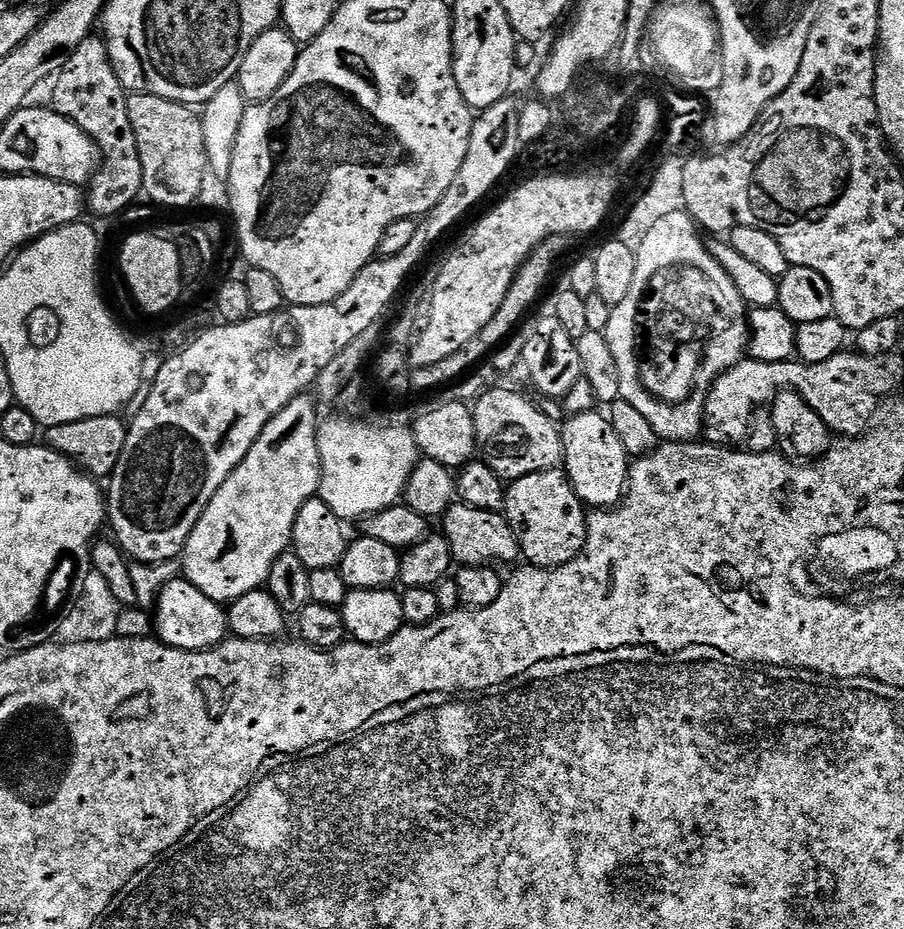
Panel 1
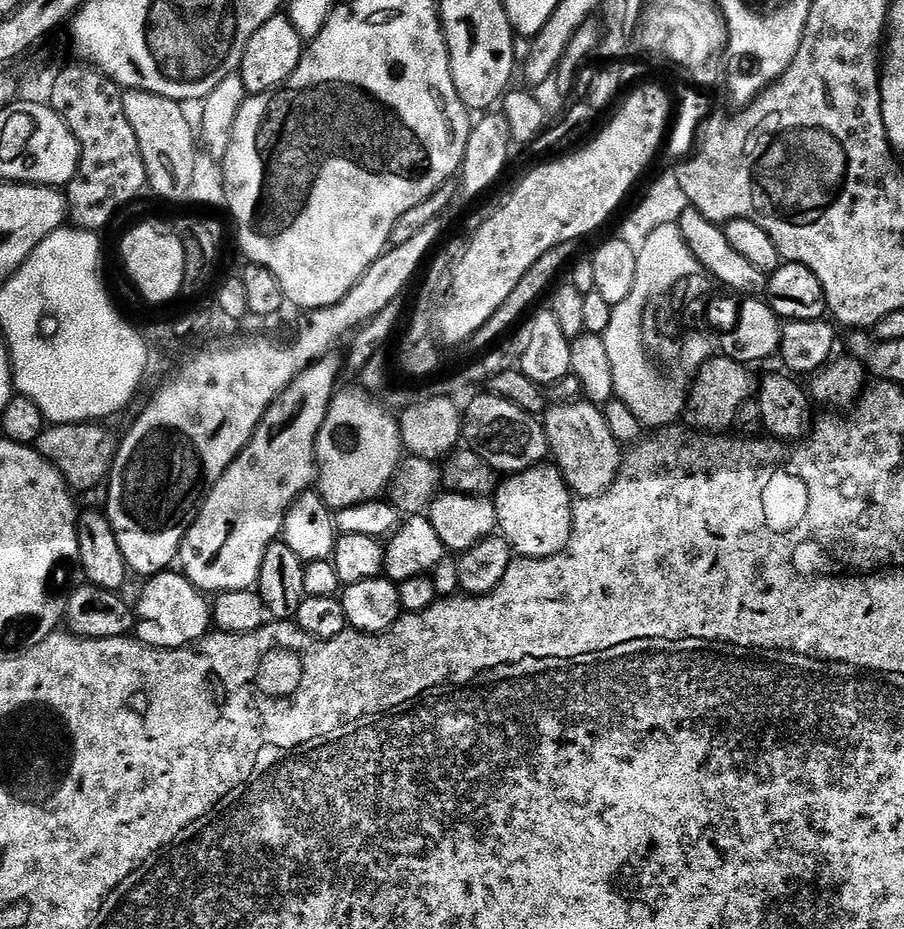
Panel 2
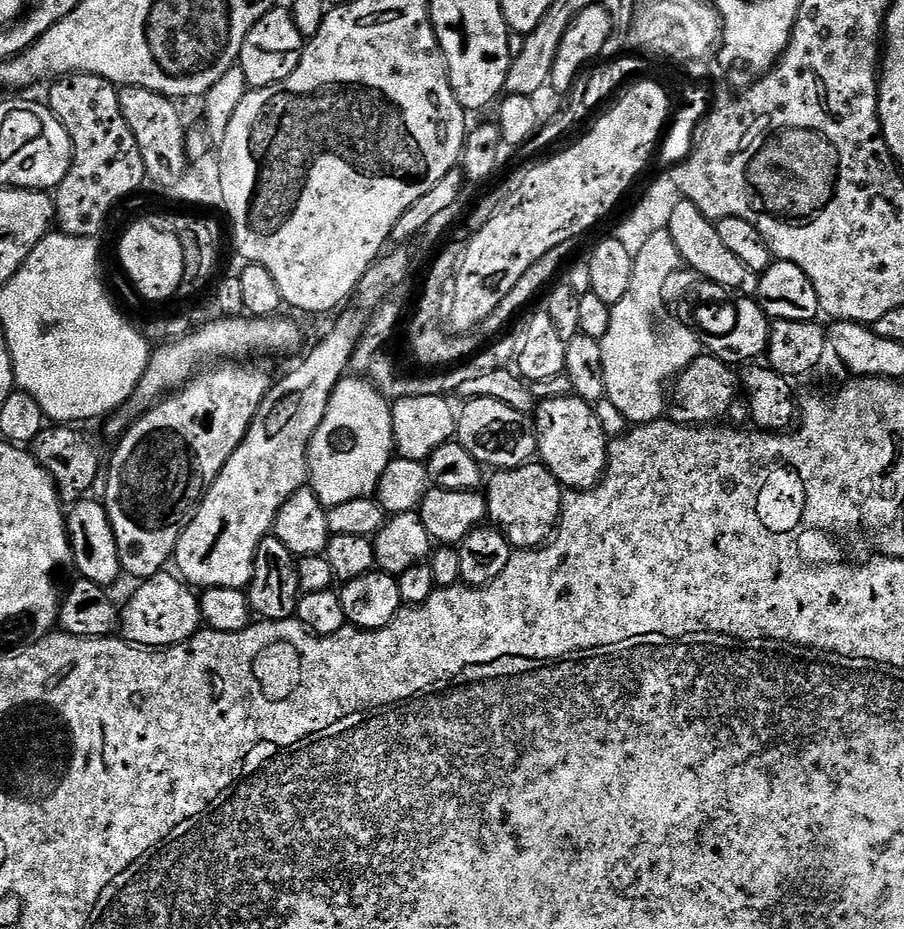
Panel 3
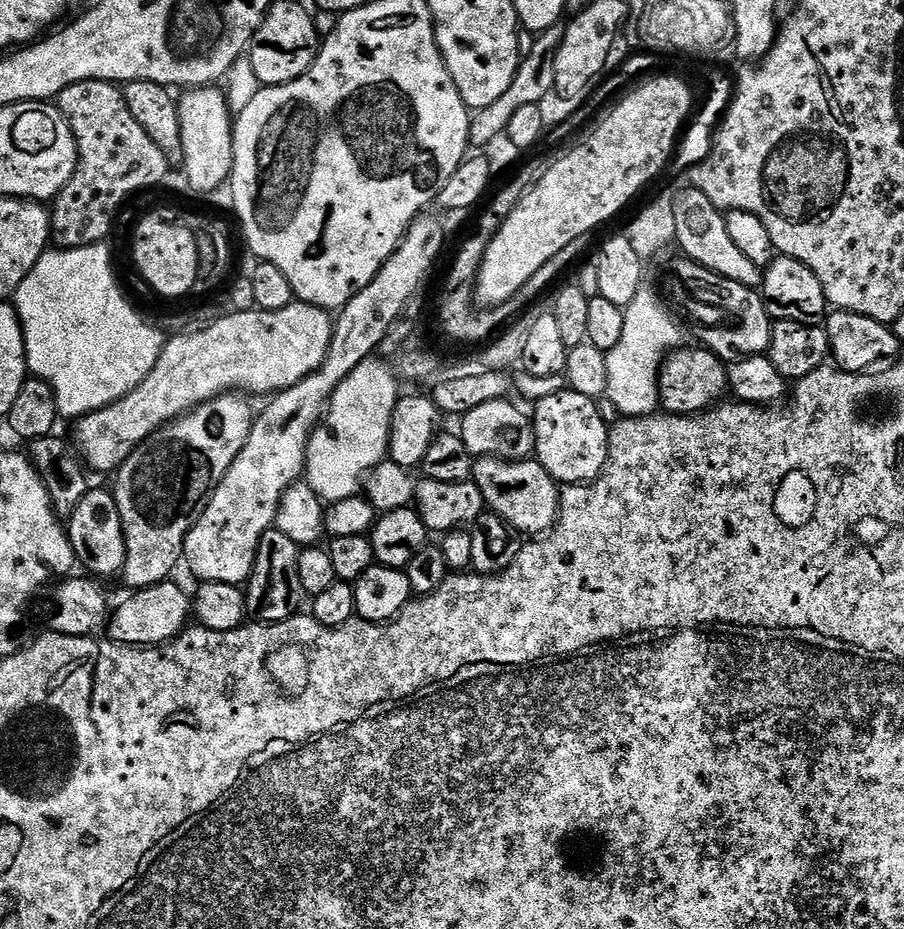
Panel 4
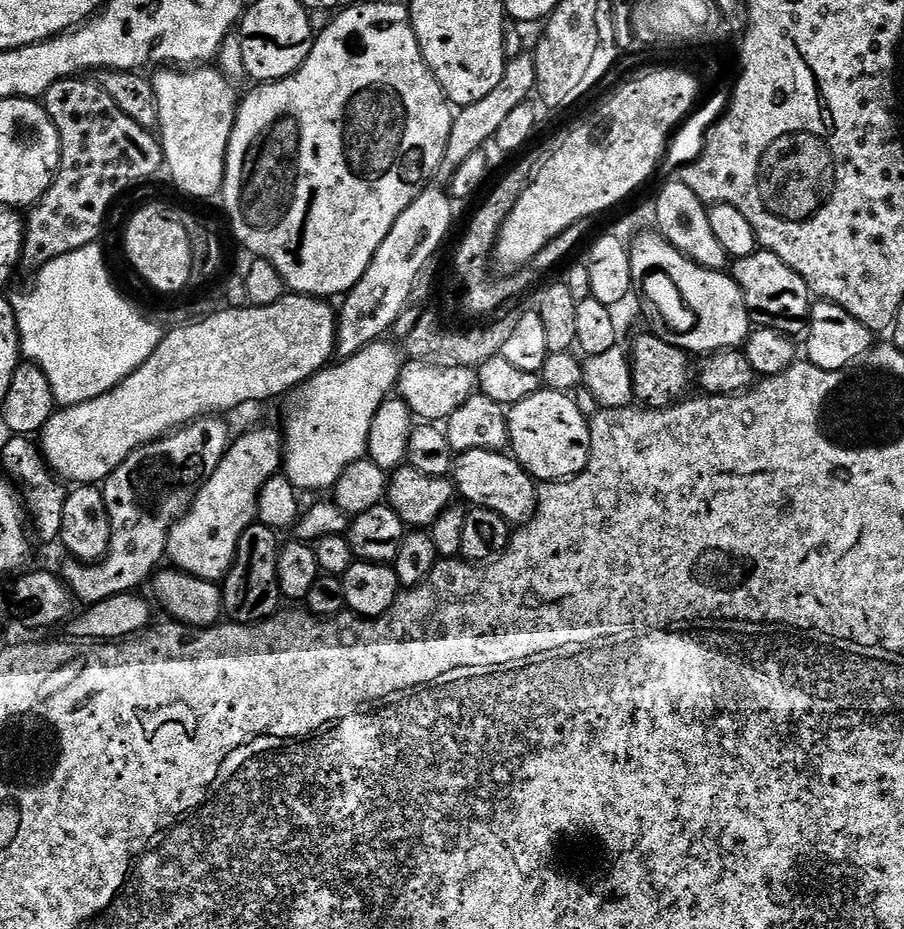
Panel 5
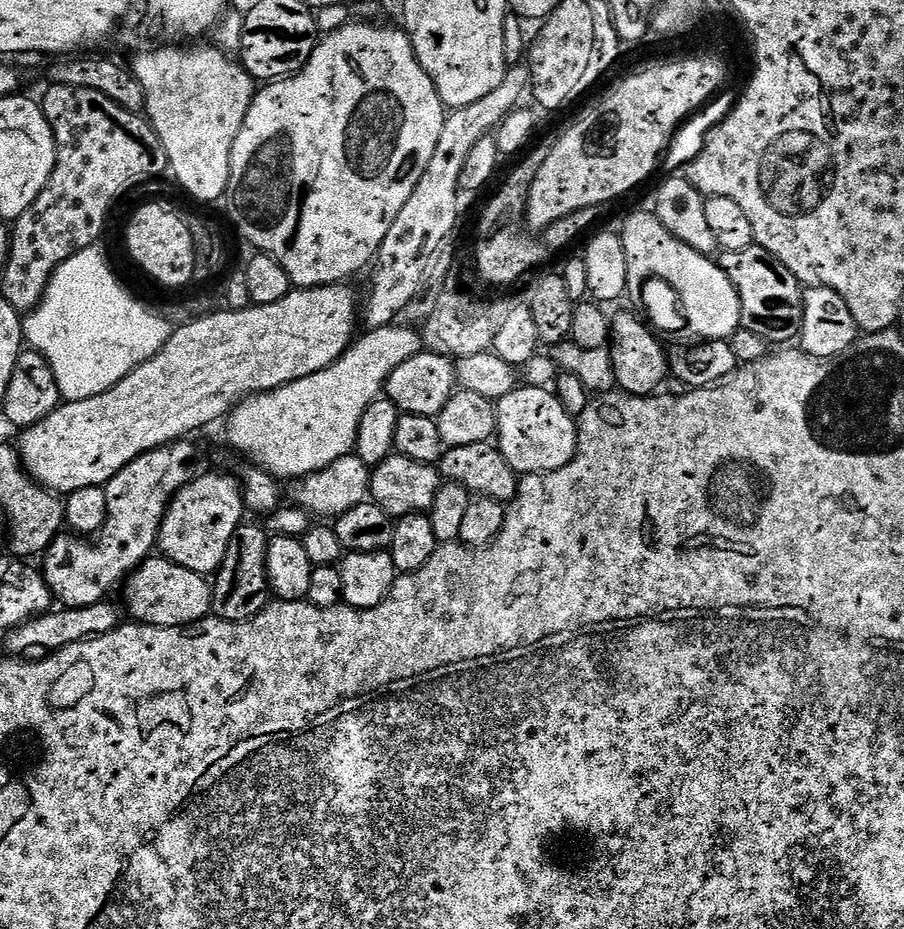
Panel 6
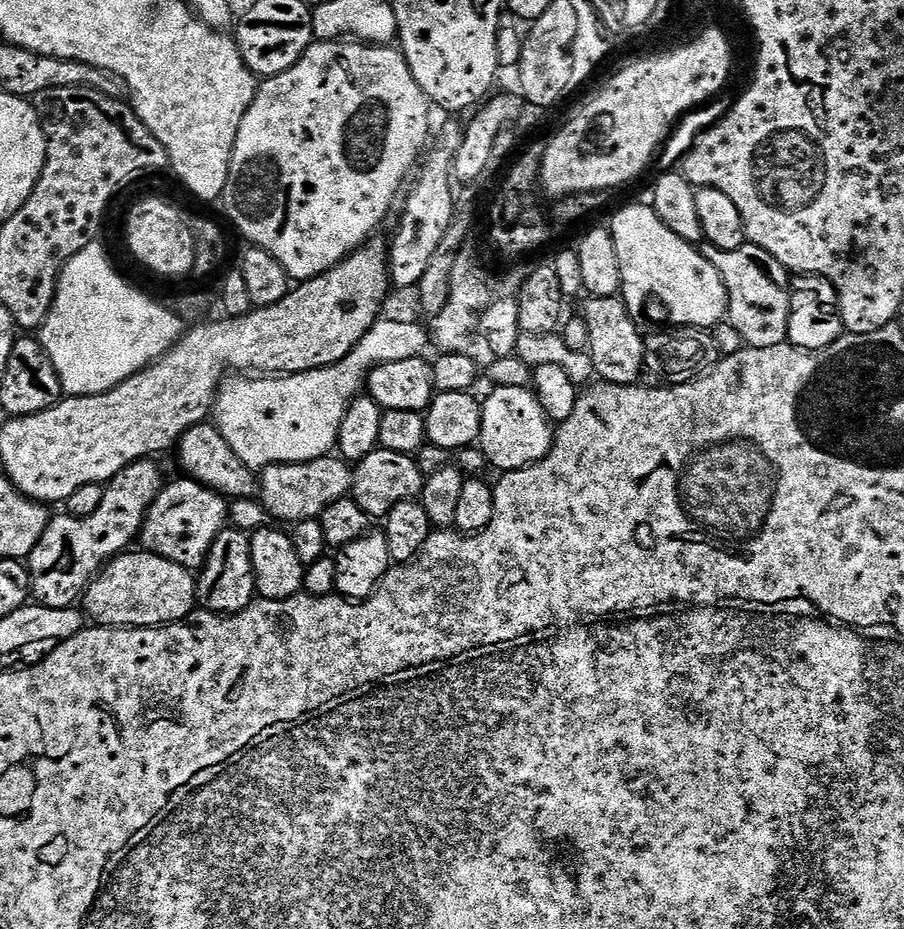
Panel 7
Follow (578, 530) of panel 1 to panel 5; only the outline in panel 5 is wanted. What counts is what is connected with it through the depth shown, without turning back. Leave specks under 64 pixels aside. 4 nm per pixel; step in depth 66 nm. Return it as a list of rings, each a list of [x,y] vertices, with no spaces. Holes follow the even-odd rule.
[[[479,448],[459,453],[452,461],[450,479],[457,493],[469,500],[469,505],[494,510],[494,514],[506,521],[527,521],[535,511],[537,481],[507,451]]]

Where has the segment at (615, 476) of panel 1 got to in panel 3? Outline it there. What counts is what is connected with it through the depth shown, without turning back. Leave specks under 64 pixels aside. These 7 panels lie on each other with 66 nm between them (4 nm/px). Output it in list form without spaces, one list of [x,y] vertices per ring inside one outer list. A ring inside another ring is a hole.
[[[573,394],[554,398],[553,400],[541,400],[537,403],[534,413],[536,426],[536,446],[539,459],[545,468],[549,468],[554,478],[568,490],[591,490],[600,483],[608,466],[609,437],[604,435],[603,428],[596,417],[595,407],[579,396]]]

